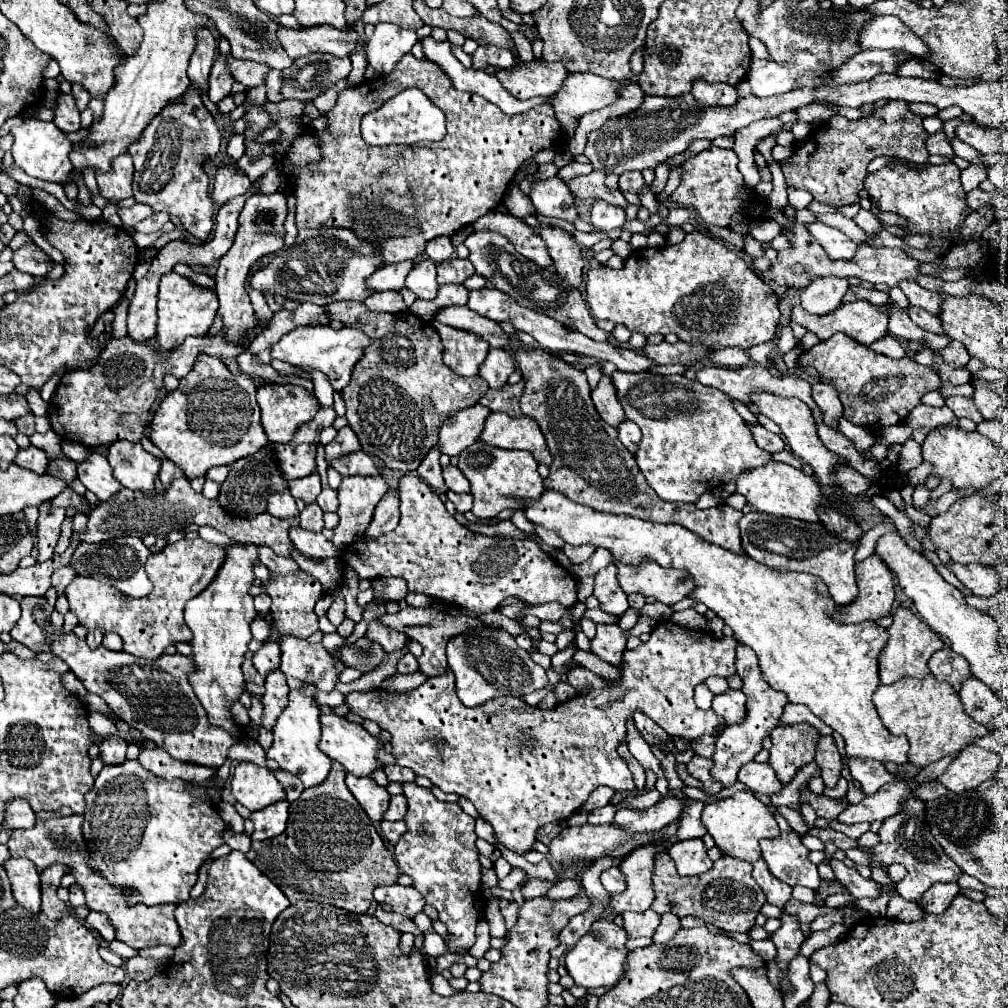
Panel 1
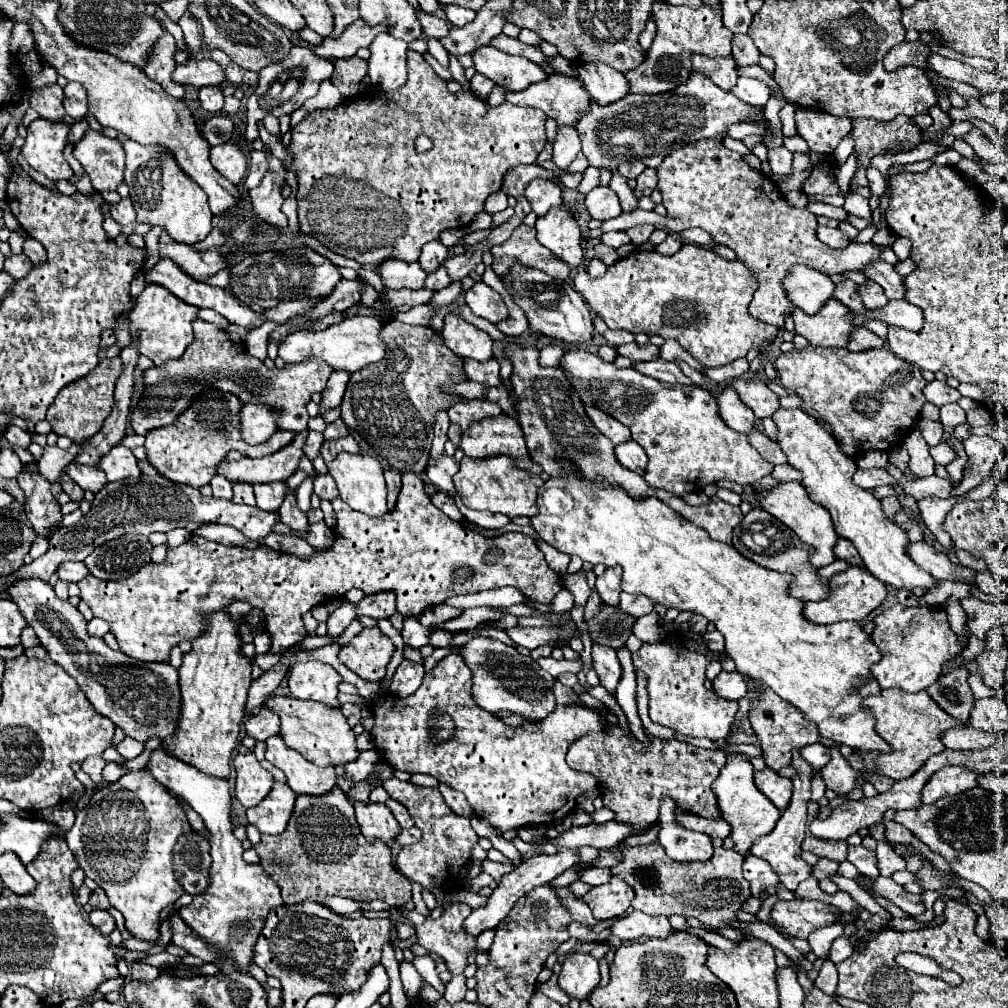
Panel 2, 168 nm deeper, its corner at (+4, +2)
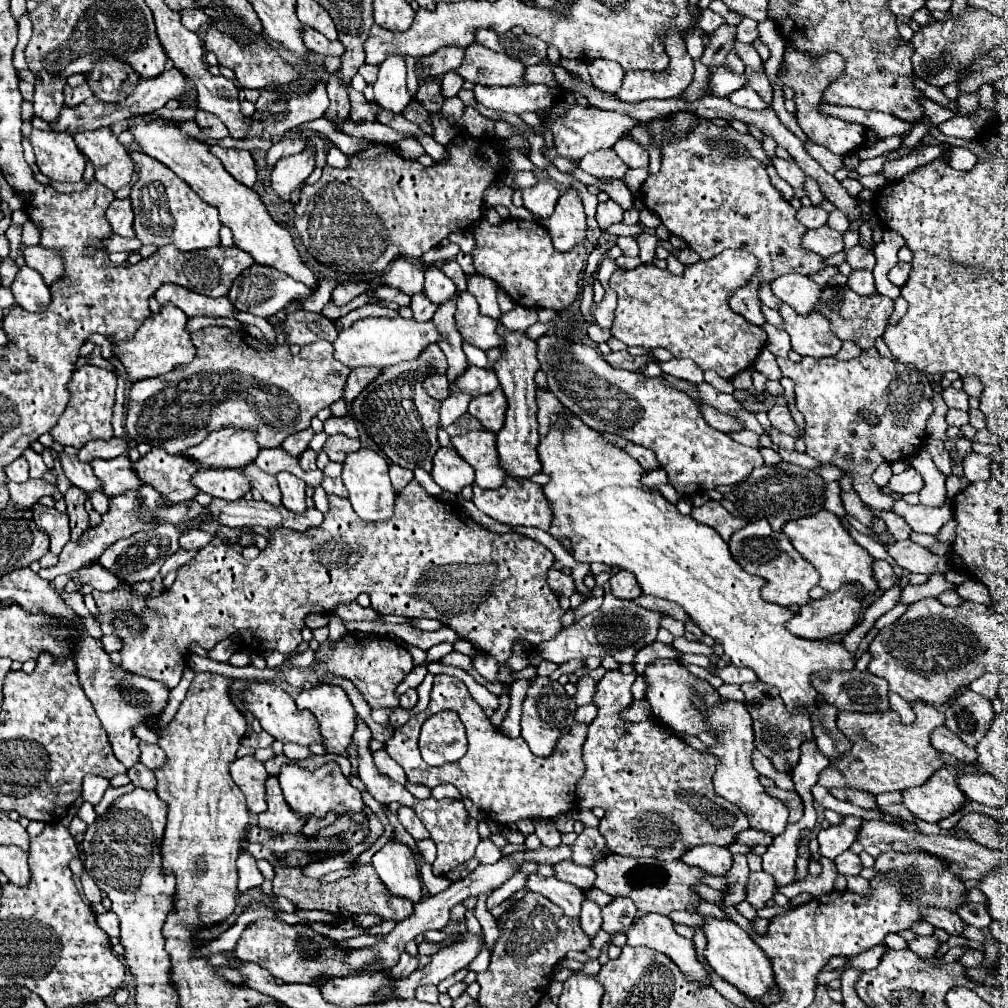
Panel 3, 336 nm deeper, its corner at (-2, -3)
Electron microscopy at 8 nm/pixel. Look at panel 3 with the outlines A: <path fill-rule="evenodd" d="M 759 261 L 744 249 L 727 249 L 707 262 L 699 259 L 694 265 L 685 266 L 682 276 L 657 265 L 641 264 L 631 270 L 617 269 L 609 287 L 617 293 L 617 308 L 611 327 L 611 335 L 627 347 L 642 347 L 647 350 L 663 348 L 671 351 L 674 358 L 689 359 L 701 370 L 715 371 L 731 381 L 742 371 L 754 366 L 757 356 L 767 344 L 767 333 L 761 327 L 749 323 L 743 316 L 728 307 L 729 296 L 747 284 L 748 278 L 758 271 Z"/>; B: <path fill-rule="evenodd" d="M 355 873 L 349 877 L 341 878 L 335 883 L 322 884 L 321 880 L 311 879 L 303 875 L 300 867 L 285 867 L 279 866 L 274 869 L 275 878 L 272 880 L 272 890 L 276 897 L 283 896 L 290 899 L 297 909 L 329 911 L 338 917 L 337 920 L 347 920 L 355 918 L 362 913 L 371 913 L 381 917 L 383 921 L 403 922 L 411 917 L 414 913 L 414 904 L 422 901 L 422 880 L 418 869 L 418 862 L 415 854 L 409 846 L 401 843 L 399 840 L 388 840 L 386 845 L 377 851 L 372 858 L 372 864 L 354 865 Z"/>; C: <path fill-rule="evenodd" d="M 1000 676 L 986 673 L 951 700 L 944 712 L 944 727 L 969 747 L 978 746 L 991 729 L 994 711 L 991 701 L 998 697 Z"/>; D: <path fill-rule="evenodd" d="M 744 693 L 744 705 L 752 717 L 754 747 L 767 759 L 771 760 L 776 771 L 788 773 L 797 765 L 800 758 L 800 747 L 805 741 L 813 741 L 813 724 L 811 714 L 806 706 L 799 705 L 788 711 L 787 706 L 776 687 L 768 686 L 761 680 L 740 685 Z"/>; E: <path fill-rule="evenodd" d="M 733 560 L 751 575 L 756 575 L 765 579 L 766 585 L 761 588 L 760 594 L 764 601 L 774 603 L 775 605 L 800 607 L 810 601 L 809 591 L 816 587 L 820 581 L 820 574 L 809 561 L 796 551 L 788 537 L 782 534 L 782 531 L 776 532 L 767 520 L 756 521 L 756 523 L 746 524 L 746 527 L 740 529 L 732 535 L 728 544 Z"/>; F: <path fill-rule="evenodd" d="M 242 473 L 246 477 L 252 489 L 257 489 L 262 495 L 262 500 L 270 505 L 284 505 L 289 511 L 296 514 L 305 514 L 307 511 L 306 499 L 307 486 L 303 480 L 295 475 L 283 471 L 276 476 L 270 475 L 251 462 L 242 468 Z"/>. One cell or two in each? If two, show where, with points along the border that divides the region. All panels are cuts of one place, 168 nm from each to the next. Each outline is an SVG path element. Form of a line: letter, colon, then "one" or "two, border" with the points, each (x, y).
A: one
B: two, border (372, 864), (371, 866), (376, 875), (389, 894), (394, 897), (406, 898), (413, 904)
C: two, border (967, 689), (980, 694), (990, 702)
D: one
E: one
F: two, border (276, 476), (275, 481), (278, 484), (279, 500), (281, 503)

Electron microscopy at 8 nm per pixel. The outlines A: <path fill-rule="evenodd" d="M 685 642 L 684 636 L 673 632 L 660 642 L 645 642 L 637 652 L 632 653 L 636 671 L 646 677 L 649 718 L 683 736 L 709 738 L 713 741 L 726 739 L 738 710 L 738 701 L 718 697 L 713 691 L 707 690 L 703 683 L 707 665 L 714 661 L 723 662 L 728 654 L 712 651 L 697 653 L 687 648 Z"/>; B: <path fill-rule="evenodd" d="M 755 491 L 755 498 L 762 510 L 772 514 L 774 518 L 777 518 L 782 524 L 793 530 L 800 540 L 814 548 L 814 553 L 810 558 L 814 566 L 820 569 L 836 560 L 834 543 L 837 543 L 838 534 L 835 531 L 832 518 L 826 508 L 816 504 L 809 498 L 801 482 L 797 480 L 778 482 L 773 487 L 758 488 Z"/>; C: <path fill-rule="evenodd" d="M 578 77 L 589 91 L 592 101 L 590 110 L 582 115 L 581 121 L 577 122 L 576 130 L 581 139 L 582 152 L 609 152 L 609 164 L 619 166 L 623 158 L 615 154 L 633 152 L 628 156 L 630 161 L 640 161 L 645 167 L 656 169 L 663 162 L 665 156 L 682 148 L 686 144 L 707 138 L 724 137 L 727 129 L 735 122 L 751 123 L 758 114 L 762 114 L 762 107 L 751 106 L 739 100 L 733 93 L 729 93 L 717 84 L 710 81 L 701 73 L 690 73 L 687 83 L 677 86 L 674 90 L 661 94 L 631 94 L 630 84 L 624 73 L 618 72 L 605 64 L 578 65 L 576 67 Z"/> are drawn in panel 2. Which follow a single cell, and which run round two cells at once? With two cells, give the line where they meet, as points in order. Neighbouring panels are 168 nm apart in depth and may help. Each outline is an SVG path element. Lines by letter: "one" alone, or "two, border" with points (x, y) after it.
A: one
B: one
C: two, border (629, 93), (608, 105), (600, 105), (596, 101), (592, 101)

